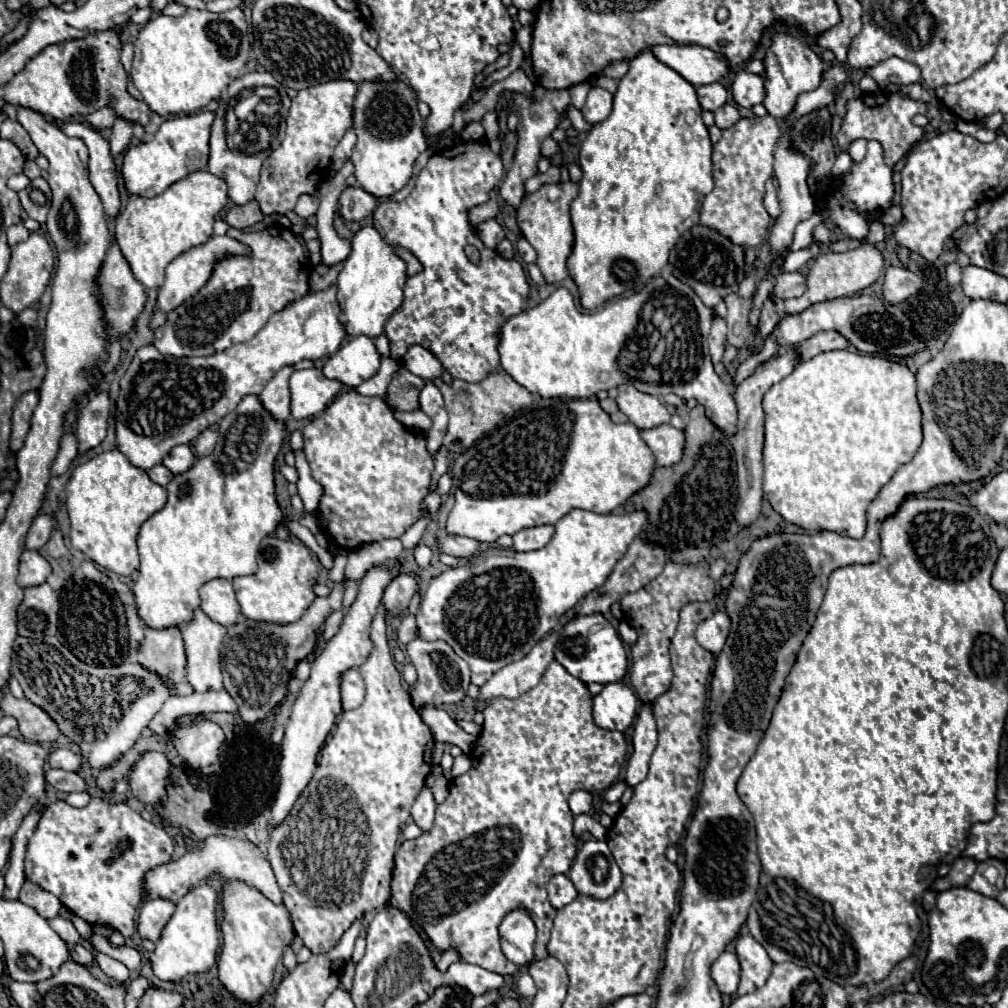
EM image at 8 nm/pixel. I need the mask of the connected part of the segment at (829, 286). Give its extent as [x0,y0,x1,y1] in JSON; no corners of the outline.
[785,242,883,314]

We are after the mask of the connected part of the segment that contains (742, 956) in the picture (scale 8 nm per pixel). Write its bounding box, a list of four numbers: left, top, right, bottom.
[731,934,773,998]

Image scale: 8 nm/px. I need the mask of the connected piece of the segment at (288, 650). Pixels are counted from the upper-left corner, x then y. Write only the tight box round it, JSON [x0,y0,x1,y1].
[221,584,343,724]

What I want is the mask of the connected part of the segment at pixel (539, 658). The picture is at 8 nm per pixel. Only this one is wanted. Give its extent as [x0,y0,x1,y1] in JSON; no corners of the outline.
[477,632,559,708]

